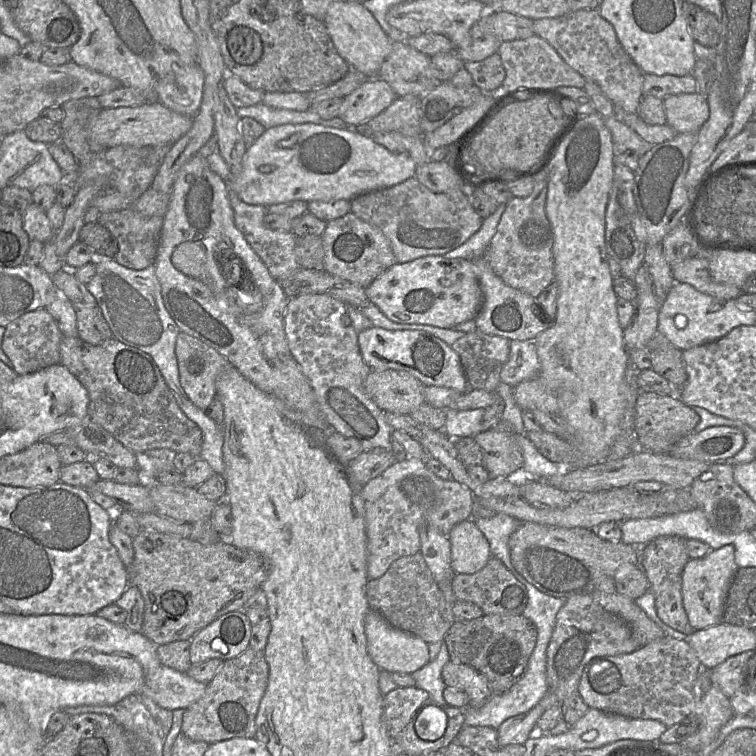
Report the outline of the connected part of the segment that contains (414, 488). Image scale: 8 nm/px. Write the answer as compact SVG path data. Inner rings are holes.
M420 458L395 461L361 488L361 497L365 506L368 580L381 577L398 558L420 552L422 525L431 525L448 536L455 525L473 518L475 501L469 489L453 479L439 478Z

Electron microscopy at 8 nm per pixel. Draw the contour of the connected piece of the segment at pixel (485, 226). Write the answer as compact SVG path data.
M501 204L496 211L483 220L480 229L472 235L465 243L449 251L445 258L463 258L475 260L483 258L493 236L496 233L498 223L506 209L507 204Z

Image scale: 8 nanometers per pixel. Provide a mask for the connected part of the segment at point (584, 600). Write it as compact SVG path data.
M575 595L565 600L556 616L556 624L547 648L547 681L549 690L557 695L560 704L578 691L585 666L595 658L632 653L641 648L639 638L630 625L619 616L606 611L591 595Z

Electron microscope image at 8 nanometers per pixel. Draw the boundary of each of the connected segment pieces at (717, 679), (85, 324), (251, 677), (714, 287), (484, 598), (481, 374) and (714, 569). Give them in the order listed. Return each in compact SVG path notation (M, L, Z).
M752 651L742 652L726 659L723 663L711 669L711 680L720 691L731 698L745 682L746 665Z
M98 305L76 308L76 317L78 336L86 343L99 345L113 337Z
M249 647L241 655L224 661L204 695L185 709L181 733L192 741L209 745L231 738L255 738L256 715L268 680L269 665L264 651Z
M692 257L671 266L675 282L687 283L710 296L735 300L743 292L736 286L718 283L709 271L709 262L704 257Z
M491 556L487 564L473 574L455 574L452 579L455 600L479 606L484 615L522 615L528 603L526 587L506 568L501 560Z
M475 330L451 345L460 357L468 389L496 390L501 382L501 370L509 358L510 341Z
M732 545L711 550L701 558L689 559L681 574L683 606L694 630L702 630L722 622L731 582L738 570Z

